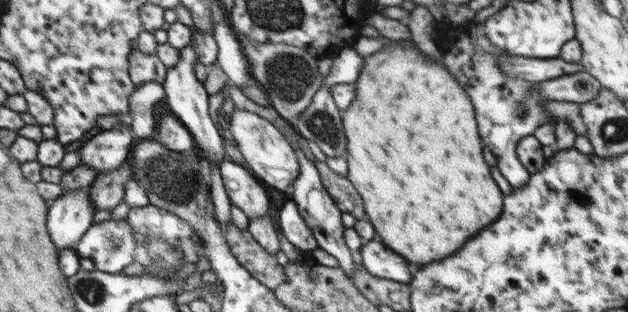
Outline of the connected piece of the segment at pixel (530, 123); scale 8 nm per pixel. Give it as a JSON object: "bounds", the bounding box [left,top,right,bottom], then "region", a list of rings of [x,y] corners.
{"bounds":[437,21,555,188],"region":[[[471,21],[469,35],[461,39],[452,38],[450,35],[437,35],[437,40],[443,49],[443,63],[448,67],[451,75],[467,91],[471,103],[475,107],[479,135],[483,143],[491,149],[497,157],[499,171],[515,188],[524,186],[529,181],[530,175],[525,166],[519,161],[516,147],[521,138],[531,135],[537,127],[546,123],[555,124],[555,118],[546,110],[544,97],[534,88],[533,82],[517,76],[508,76],[498,64],[500,55],[511,55],[508,51],[494,46],[485,37],[484,27],[481,23]]]}

